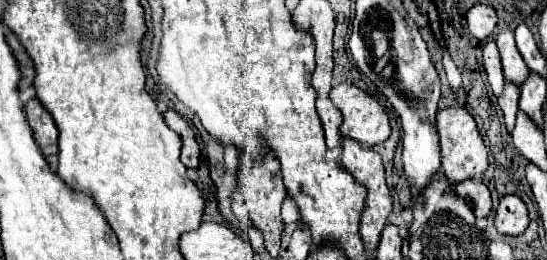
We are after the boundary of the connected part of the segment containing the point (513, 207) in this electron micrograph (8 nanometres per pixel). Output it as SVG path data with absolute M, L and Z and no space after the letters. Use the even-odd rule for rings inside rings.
M510 194L500 198L500 204L496 208L496 218L494 218L494 226L500 234L520 236L528 228L528 222L530 220L528 220L526 204L518 196Z

